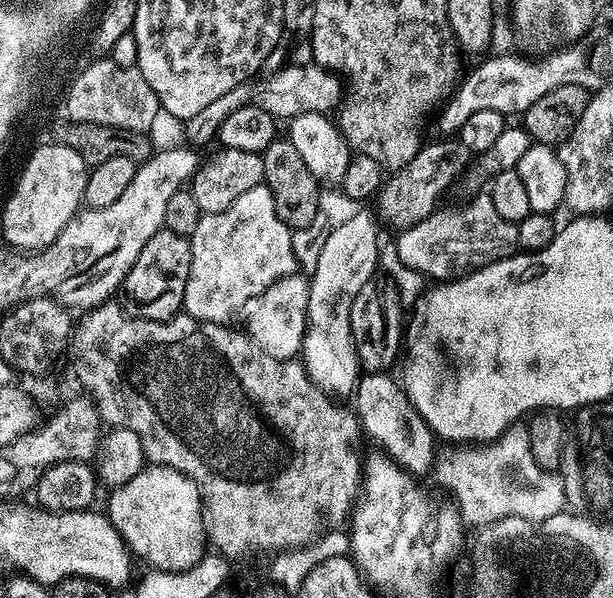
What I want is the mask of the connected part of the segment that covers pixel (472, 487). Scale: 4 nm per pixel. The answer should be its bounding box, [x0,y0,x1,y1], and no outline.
[438,425,569,523]

